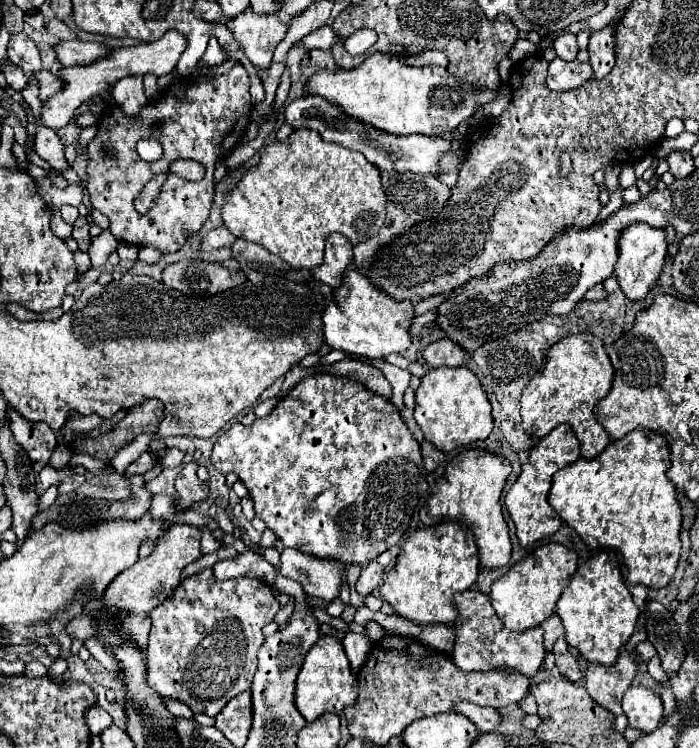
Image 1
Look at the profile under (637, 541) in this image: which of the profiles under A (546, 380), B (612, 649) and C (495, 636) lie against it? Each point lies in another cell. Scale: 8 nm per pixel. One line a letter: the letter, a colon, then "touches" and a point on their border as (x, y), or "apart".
A: touches (598, 453)
B: touches (615, 551)
C: apart

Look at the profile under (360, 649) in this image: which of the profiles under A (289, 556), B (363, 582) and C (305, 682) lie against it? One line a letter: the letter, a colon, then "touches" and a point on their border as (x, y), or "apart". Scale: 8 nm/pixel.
A: apart
B: apart
C: touches (347, 657)

